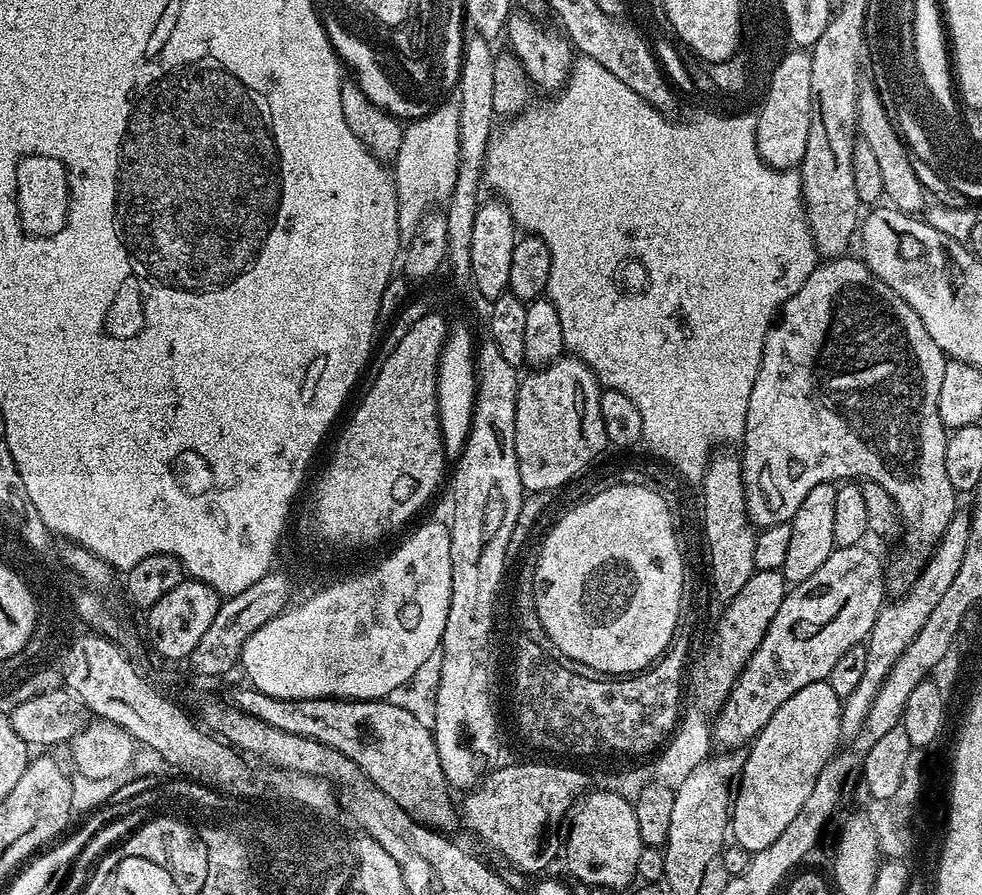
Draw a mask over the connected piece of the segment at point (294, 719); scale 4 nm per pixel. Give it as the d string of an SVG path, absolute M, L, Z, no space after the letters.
M243 686L236 692L234 704L245 712L261 719L269 726L278 727L289 734L298 734L315 742L325 743L334 750L341 751L346 757L353 759L372 780L398 806L407 810L420 824L440 828L443 823L450 823L454 812L448 804L450 787L442 770L437 744L431 727L420 721L417 713L404 710L401 706L391 705L382 700L291 700L290 698L270 698L270 694L262 694L251 686Z

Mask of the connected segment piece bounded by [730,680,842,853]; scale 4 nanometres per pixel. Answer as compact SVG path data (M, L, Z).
M819 680L810 686L802 686L798 694L786 698L778 710L774 710L774 718L766 722L762 731L755 733L756 745L747 749L748 757L744 763L744 772L739 778L734 792L734 803L730 817L730 836L737 845L744 847L748 853L766 850L794 817L802 810L802 802L810 798L810 790L814 790L814 782L818 774L828 765L828 761L837 755L842 744L840 735L840 705L842 697L830 690L827 682Z

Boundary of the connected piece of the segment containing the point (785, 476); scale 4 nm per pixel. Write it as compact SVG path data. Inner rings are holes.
M845 254L835 258L825 259L823 262L817 263L816 269L810 274L810 278L806 278L806 282L802 282L802 290L798 290L798 294L794 294L784 303L784 307L778 313L778 319L769 328L766 338L764 339L764 349L762 350L762 362L758 366L758 374L754 378L754 390L750 390L750 402L746 410L746 426L744 427L744 438L742 441L742 463L744 466L744 493L746 494L746 510L748 511L748 519L752 521L757 529L769 528L770 526L778 526L791 522L794 514L798 510L798 506L802 506L802 498L806 498L806 494L810 494L810 490L814 490L814 486L819 484L830 484L833 482L852 482L859 478L861 481L873 480L878 482L878 486L882 486L882 490L886 490L886 494L890 494L890 498L894 500L896 511L899 512L902 521L903 531L908 531L908 548L904 548L896 556L896 561L886 568L886 588L889 593L903 593L912 583L916 581L916 577L922 571L922 561L925 559L926 553L935 548L939 544L942 534L946 530L946 526L950 526L950 518L956 515L958 511L958 494L954 490L954 486L950 486L950 477L946 474L946 442L949 433L946 431L942 418L938 414L938 390L942 390L942 374L946 357L941 348L934 342L934 338L930 338L930 334L926 334L926 326L922 326L922 318L918 318L918 314L914 314L914 310L907 304L901 296L894 294L894 290L890 290L890 286L886 286L886 282L879 280L872 271L868 269L868 265L863 259L852 257L852 254Z

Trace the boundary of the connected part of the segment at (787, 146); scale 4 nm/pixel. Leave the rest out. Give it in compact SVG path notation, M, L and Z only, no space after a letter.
M791 50L780 61L776 60L771 71L772 89L759 105L760 116L755 117L756 145L760 157L771 168L799 169L806 154L806 138L810 138L812 99L810 98L811 55L804 50Z

